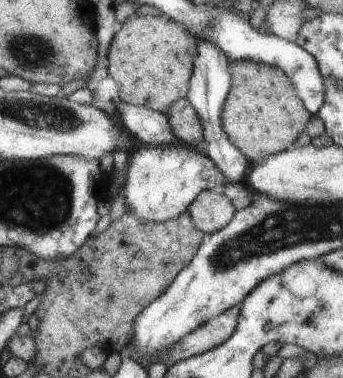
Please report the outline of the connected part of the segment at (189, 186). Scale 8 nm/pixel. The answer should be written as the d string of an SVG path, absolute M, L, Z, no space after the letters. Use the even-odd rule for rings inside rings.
M181 142L153 147L153 149L135 149L126 165L122 193L127 208L142 222L165 222L187 212L191 203L203 192L227 184L225 175L217 165L203 152Z

